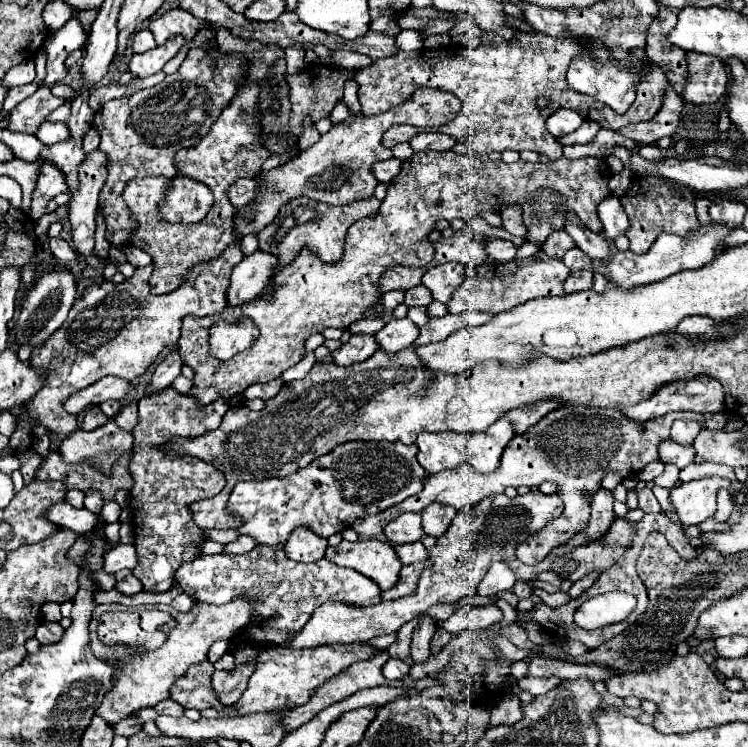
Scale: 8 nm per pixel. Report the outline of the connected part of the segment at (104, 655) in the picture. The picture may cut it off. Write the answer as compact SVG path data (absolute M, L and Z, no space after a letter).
M237 596L231 600L231 604L199 604L199 600L193 600L193 606L189 612L177 612L173 606L154 604L146 606L146 609L167 610L175 620L177 628L168 630L169 638L161 648L151 652L135 654L134 652L122 650L122 646L104 645L97 635L97 624L99 618L108 612L108 604L99 604L95 607L92 619L89 624L90 645L97 657L102 658L106 663L115 665L115 688L107 692L101 706L97 708L97 714L105 718L111 726L115 726L119 720L131 716L135 710L143 706L155 706L161 700L169 698L169 686L185 674L185 670L191 664L203 662L207 658L207 650L215 640L233 638L239 630L247 626L247 620L251 620L251 600L243 600L243 596Z

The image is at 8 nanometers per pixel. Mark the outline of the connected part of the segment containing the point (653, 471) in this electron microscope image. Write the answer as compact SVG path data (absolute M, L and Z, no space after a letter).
M652 462L645 466L645 470L639 474L639 478L641 480L645 480L645 482L649 482L649 480L653 480L661 475L664 471L665 465L662 462Z

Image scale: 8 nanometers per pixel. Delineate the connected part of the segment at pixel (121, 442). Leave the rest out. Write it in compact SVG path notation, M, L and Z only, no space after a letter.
M109 418L107 424L91 432L85 430L73 432L61 442L59 450L67 462L79 462L83 458L91 458L95 468L107 474L111 470L111 464L115 462L115 456L127 452L131 446L133 446L133 434L123 432L123 428L115 426L115 420Z

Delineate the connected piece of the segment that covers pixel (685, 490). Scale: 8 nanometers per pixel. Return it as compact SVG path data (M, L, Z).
M705 476L675 486L671 490L671 500L677 508L679 520L689 526L713 518L717 512L717 490L723 486L731 486L731 482L719 476Z

